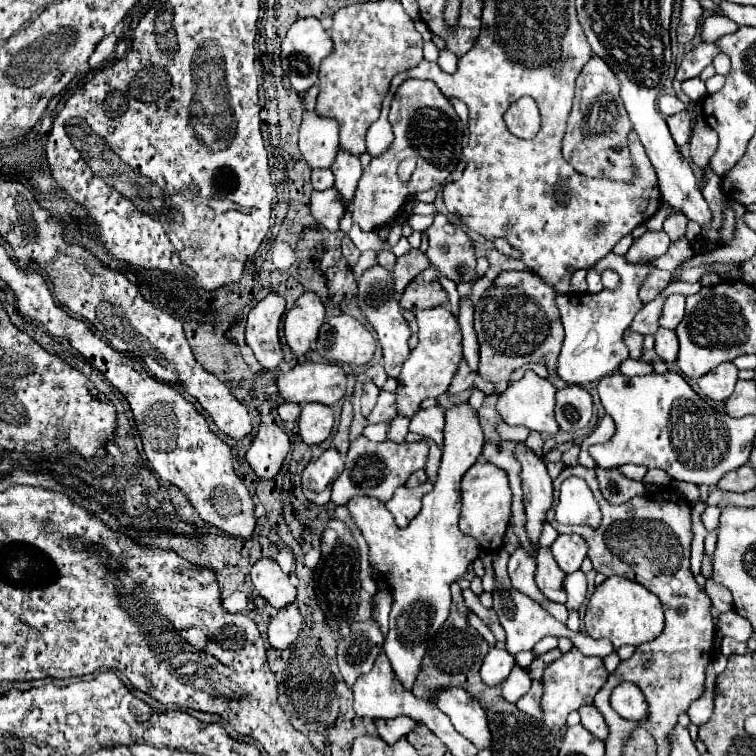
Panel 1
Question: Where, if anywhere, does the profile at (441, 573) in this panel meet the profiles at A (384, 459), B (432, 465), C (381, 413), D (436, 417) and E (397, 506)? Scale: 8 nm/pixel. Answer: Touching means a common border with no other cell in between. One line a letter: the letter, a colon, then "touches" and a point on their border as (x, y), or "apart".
A: touches (366, 496)
B: touches (439, 465)
C: apart
D: touches (443, 428)
E: touches (413, 518)

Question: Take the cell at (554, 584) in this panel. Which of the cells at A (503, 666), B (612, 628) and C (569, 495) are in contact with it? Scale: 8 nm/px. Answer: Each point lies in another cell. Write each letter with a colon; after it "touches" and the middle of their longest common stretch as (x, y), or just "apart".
A: apart
B: apart
C: apart

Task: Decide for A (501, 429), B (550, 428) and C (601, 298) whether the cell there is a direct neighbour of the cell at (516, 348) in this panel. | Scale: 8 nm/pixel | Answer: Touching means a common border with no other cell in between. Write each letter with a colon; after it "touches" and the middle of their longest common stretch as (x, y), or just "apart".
A: apart
B: touches (504, 391)
C: touches (563, 332)

